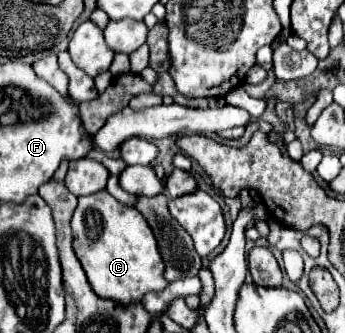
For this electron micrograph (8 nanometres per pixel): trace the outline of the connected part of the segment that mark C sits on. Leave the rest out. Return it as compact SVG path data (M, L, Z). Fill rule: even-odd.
M107 190L79 197L79 205L71 219L73 227L73 249L83 265L91 289L97 297L107 297L119 305L139 303L149 291L163 291L167 287L165 265L157 249L155 235L147 225L145 217L135 209L115 201ZM93 211L101 215L101 233L97 241L85 235L85 215ZM107 211L107 215L105 215Z

